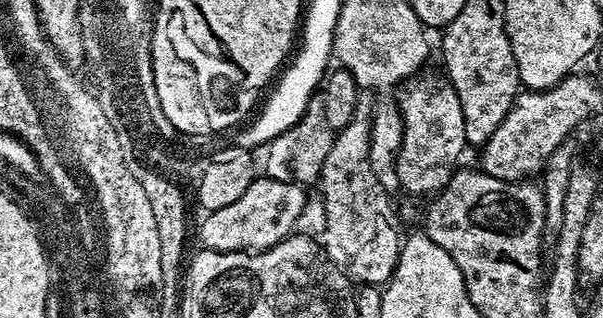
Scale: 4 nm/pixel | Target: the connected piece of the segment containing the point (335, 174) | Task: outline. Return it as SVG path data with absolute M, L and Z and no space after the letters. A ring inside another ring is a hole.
M361 93L357 96L352 116L348 123L333 136L331 153L323 161L319 188L325 198L325 239L323 250L329 260L338 267L354 284L381 283L388 284L401 258L403 235L397 232L397 211L393 208L394 200L384 191L375 174L372 173L369 160L370 116L373 114L373 96Z

